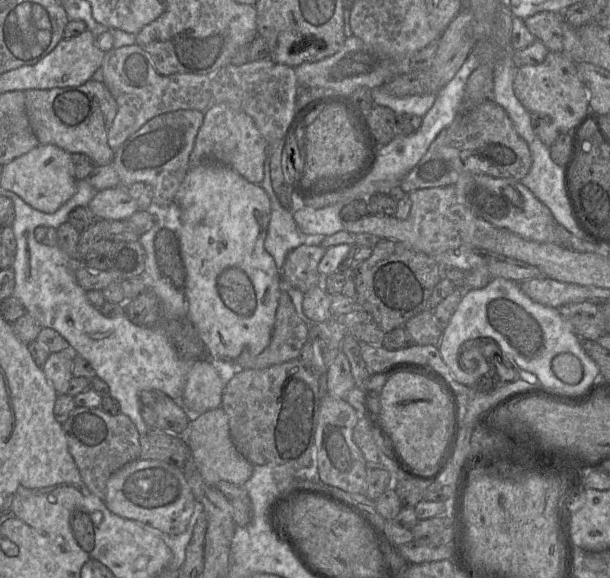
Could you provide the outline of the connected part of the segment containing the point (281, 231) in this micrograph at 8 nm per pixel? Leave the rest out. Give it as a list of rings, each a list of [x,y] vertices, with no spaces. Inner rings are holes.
[[[266,157],[264,162],[264,178],[261,186],[271,202],[271,215],[264,248],[274,258],[277,269],[281,271],[287,254],[305,244],[307,235],[300,231],[293,219],[292,212],[281,206],[274,192],[270,177],[269,157]]]

